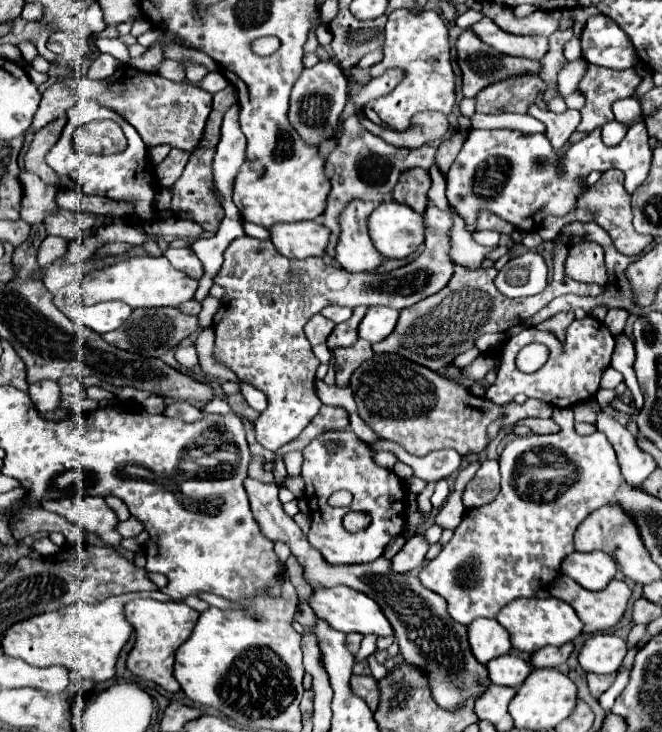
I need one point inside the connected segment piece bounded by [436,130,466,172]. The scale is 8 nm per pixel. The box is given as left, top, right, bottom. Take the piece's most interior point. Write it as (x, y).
(449, 147)

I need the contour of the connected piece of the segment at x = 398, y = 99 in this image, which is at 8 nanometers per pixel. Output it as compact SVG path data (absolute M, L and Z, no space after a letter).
M394 10L386 23L386 42L384 42L384 58L376 66L370 68L372 78L382 76L386 70L398 68L404 70L402 82L388 92L386 96L372 100L366 104L366 114L374 122L382 122L384 126L404 132L412 124L412 116L416 112L428 110L440 110L444 114L450 114L456 90L454 90L454 70L450 64L450 44L448 44L448 28L444 26L444 20L432 12L424 10L420 14L414 14L410 10Z

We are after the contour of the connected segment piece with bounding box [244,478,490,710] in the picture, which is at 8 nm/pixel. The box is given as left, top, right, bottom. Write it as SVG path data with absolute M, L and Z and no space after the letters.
M246 478L244 488L250 498L252 514L266 538L270 542L286 542L290 546L290 552L296 556L300 566L304 568L304 580L312 586L312 590L320 590L322 586L350 586L354 590L364 592L370 596L386 614L394 628L394 638L400 644L400 654L408 664L420 666L430 676L430 688L434 700L446 708L456 710L468 696L480 696L488 688L486 668L478 664L470 652L466 628L452 618L448 618L446 612L446 600L442 600L438 594L430 592L420 584L418 578L410 574L398 574L392 570L390 562L386 558L378 558L374 562L366 564L352 564L352 566L330 566L322 560L318 550L314 550L302 530L296 526L296 522L284 514L282 502L278 500L278 484L262 484L258 480Z

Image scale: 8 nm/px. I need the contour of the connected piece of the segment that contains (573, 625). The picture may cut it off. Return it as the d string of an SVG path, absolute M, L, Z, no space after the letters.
M518 598L500 610L496 620L510 632L512 646L528 654L544 646L566 644L582 632L582 620L574 612L574 608L558 598Z

